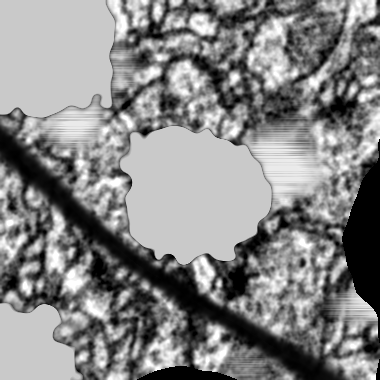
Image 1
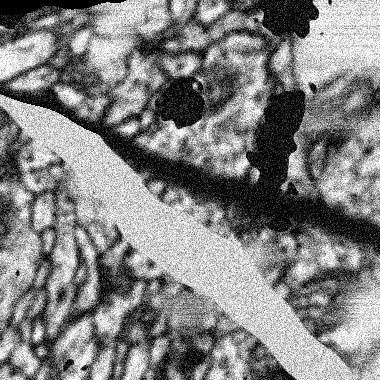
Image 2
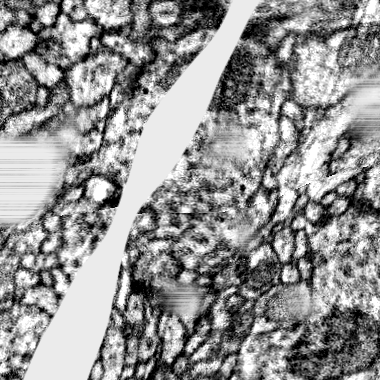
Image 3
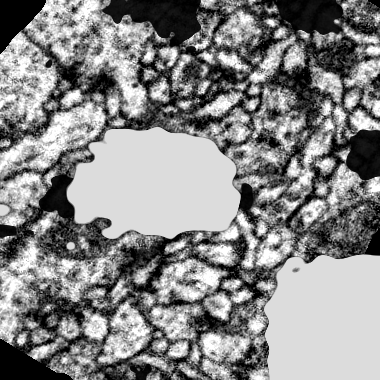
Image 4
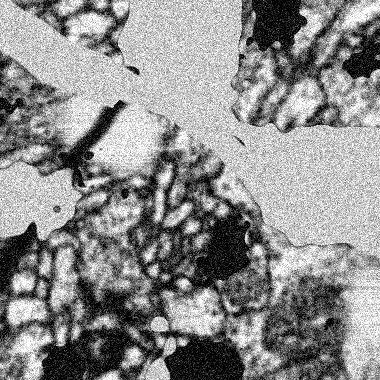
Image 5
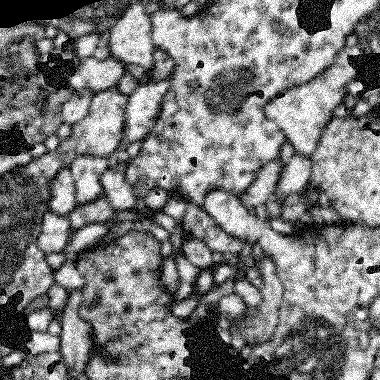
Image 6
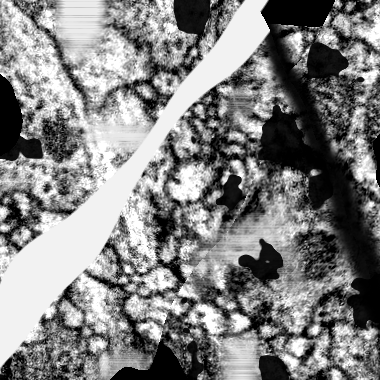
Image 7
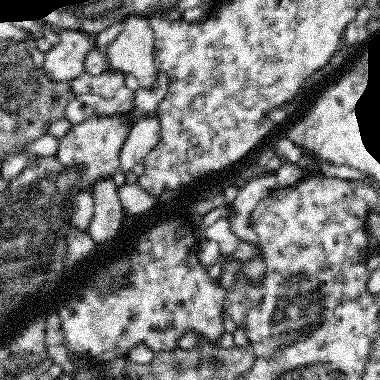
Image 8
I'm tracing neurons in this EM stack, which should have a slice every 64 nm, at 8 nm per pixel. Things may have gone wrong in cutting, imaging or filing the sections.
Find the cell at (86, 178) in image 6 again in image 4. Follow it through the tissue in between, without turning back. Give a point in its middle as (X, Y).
(222, 254)

